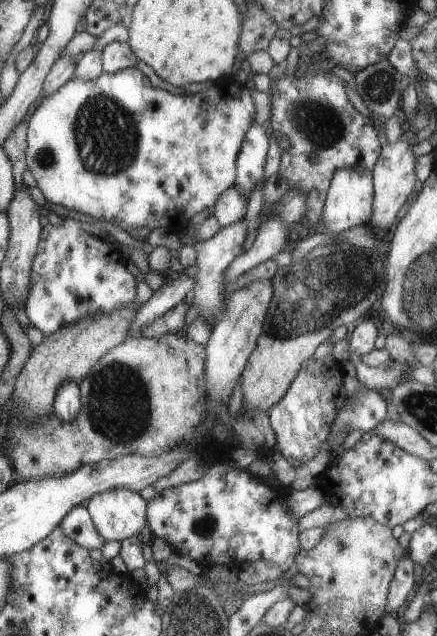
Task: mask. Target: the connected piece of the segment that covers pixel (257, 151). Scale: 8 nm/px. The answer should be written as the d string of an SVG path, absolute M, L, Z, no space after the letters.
M255 122L251 123L242 140L236 163L238 178L235 179L233 186L237 187L240 193L243 193L247 198L257 182L264 182L262 174L265 154L269 148L267 140L269 140L268 128Z

